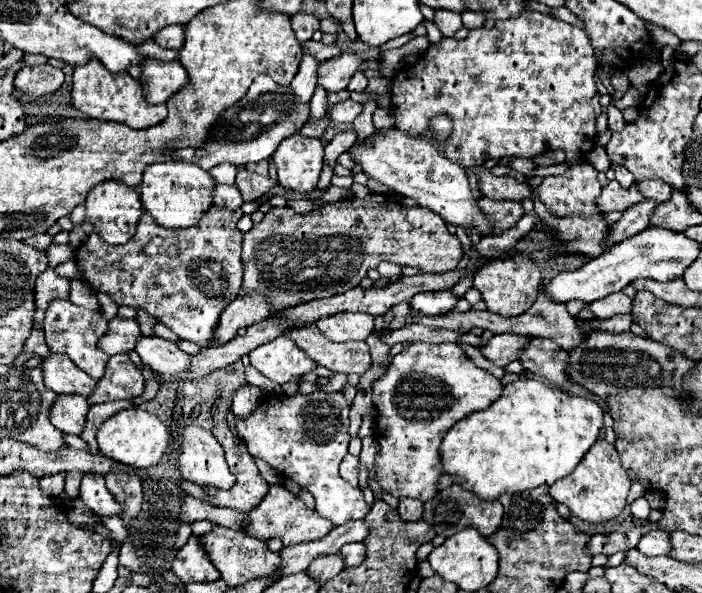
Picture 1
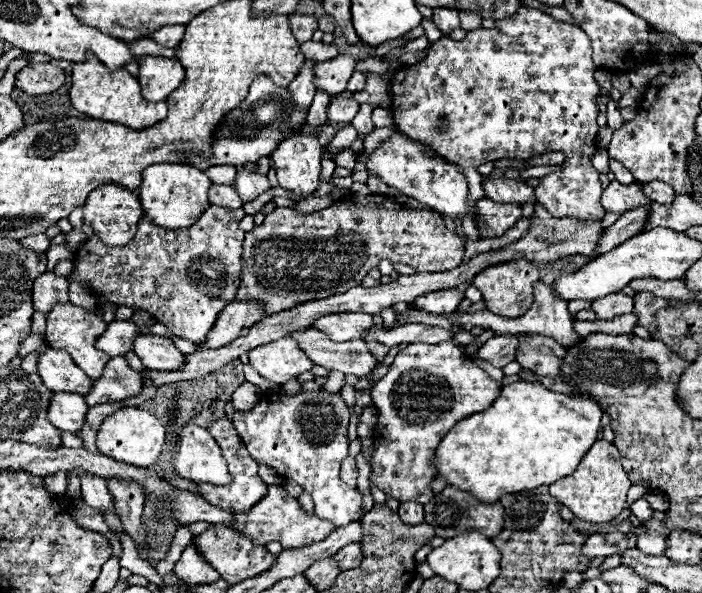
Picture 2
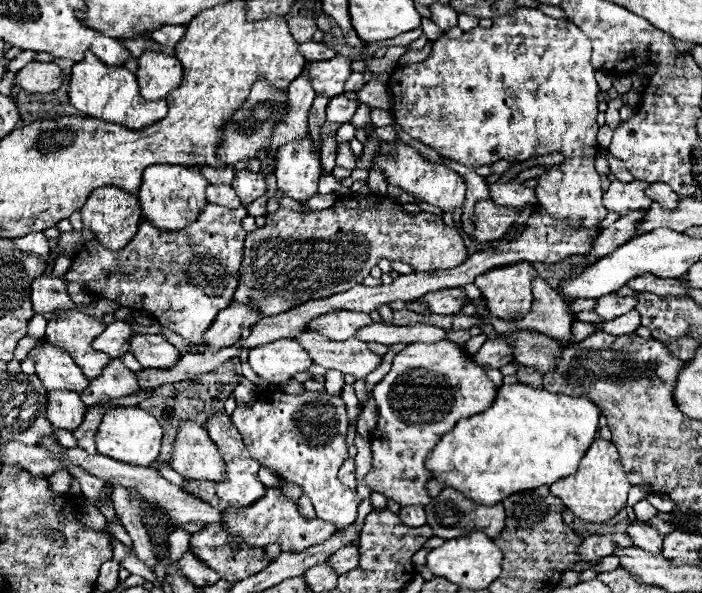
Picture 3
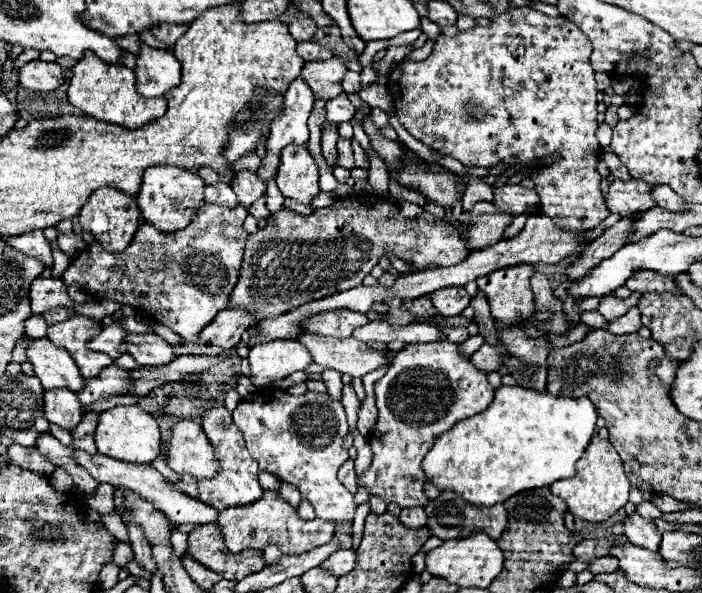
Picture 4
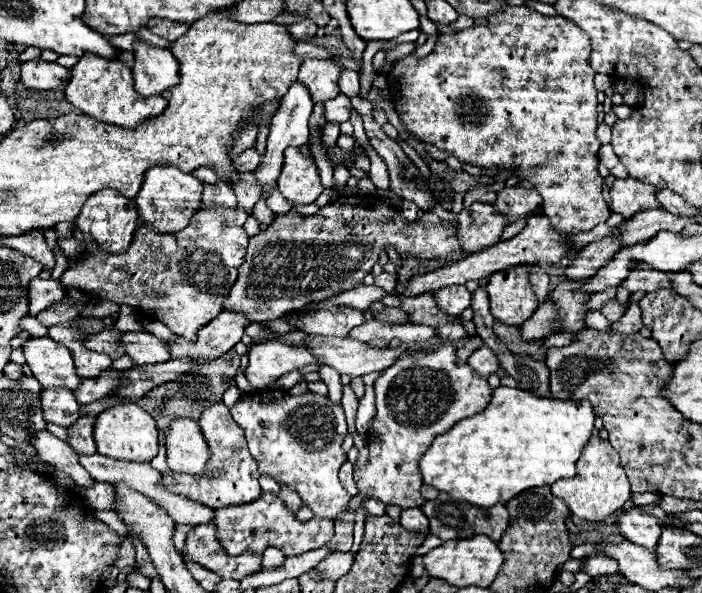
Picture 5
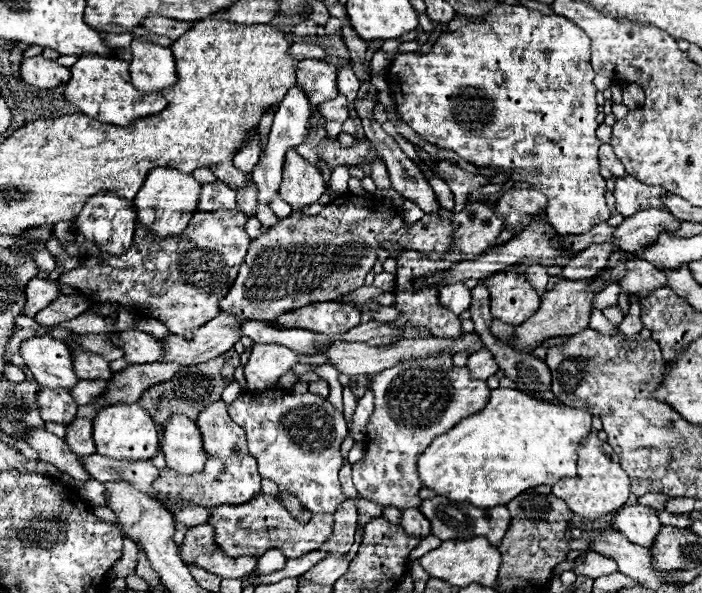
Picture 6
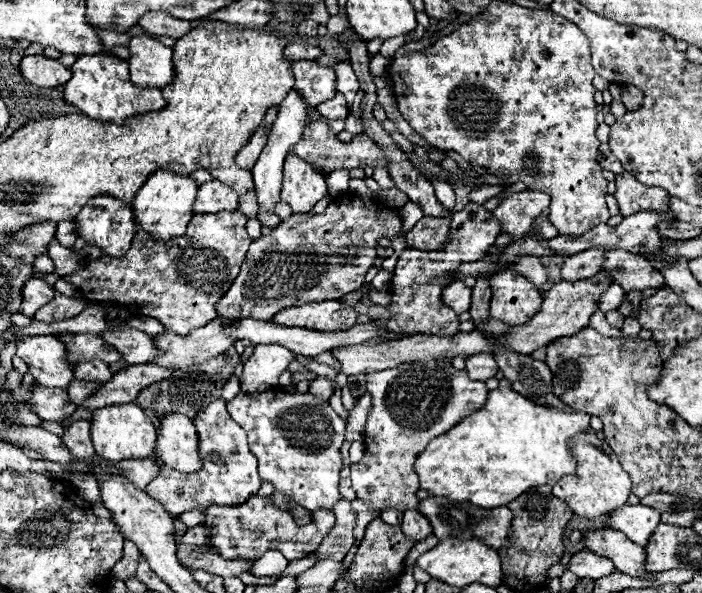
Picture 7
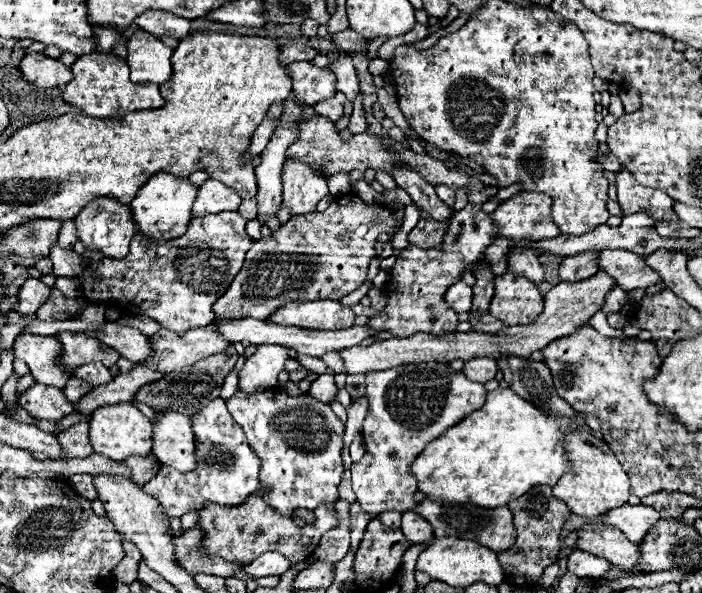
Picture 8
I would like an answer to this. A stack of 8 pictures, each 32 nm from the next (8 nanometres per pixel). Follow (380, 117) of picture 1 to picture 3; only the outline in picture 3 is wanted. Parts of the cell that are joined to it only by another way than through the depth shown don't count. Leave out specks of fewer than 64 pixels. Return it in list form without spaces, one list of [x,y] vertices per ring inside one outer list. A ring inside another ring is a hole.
[[[372,108],[372,112],[370,112],[370,118],[372,118],[372,124],[374,124],[376,128],[392,124],[392,116],[390,116],[386,110],[380,110],[380,108]]]

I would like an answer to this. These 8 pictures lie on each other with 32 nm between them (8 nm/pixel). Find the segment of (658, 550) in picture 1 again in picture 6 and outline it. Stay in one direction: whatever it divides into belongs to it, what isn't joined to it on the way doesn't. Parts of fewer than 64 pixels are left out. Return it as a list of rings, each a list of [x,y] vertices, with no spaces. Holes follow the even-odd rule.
[[[634,504],[634,506],[624,506],[614,512],[612,528],[628,536],[630,542],[650,548],[658,534],[660,520],[658,520],[656,510],[642,504]]]

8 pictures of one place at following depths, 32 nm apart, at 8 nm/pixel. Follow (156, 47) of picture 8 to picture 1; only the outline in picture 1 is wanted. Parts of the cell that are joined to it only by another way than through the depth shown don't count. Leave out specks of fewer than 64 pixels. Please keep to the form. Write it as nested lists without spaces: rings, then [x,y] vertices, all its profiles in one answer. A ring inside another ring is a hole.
[[[152,58],[140,70],[144,98],[150,104],[164,104],[174,92],[178,92],[188,82],[188,74],[180,62],[164,62]]]

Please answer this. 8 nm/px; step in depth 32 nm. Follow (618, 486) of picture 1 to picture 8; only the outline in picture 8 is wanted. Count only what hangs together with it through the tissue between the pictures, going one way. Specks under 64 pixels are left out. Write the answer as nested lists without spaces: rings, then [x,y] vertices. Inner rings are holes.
[[[580,428],[580,432],[572,432],[572,436],[568,436],[564,448],[568,448],[568,460],[572,468],[558,480],[552,492],[556,498],[568,504],[570,512],[586,518],[596,518],[608,512],[610,508],[618,508],[628,502],[630,498],[628,474],[622,470],[620,462],[608,450],[604,440],[594,438],[588,428]]]

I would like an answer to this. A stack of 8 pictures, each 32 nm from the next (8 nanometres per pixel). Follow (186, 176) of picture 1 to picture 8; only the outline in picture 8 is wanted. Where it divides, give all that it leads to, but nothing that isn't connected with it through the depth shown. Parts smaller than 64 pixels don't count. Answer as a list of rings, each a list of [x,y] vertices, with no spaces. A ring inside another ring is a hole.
[[[156,174],[148,180],[148,184],[144,184],[138,190],[136,198],[130,202],[130,210],[138,230],[144,232],[156,244],[160,244],[186,232],[186,226],[192,220],[190,208],[194,198],[196,198],[196,186],[192,186],[190,180],[180,180],[170,174]]]

